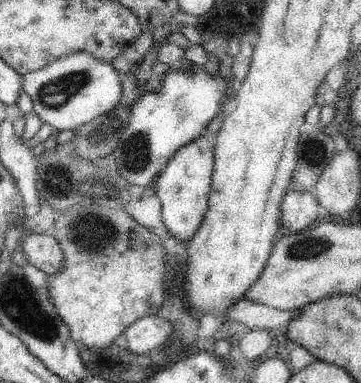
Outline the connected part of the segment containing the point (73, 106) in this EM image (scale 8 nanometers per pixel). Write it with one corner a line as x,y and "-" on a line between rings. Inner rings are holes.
84,52
60,58
49,66
22,77
23,91
31,97
35,113
43,122
49,123
55,130
60,131
78,130
79,127
95,120
97,117
110,113
123,96
123,81
124,78
114,70
112,64
102,62
95,56

